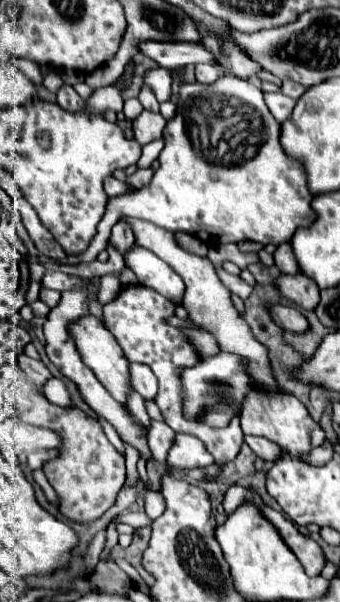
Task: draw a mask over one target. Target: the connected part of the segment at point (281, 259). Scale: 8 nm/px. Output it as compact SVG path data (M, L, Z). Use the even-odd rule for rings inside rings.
M281 243L275 251L275 265L281 269L281 273L289 273L289 275L295 275L299 273L299 265L297 265L297 259L295 259L295 253L293 253L293 247L291 243Z

